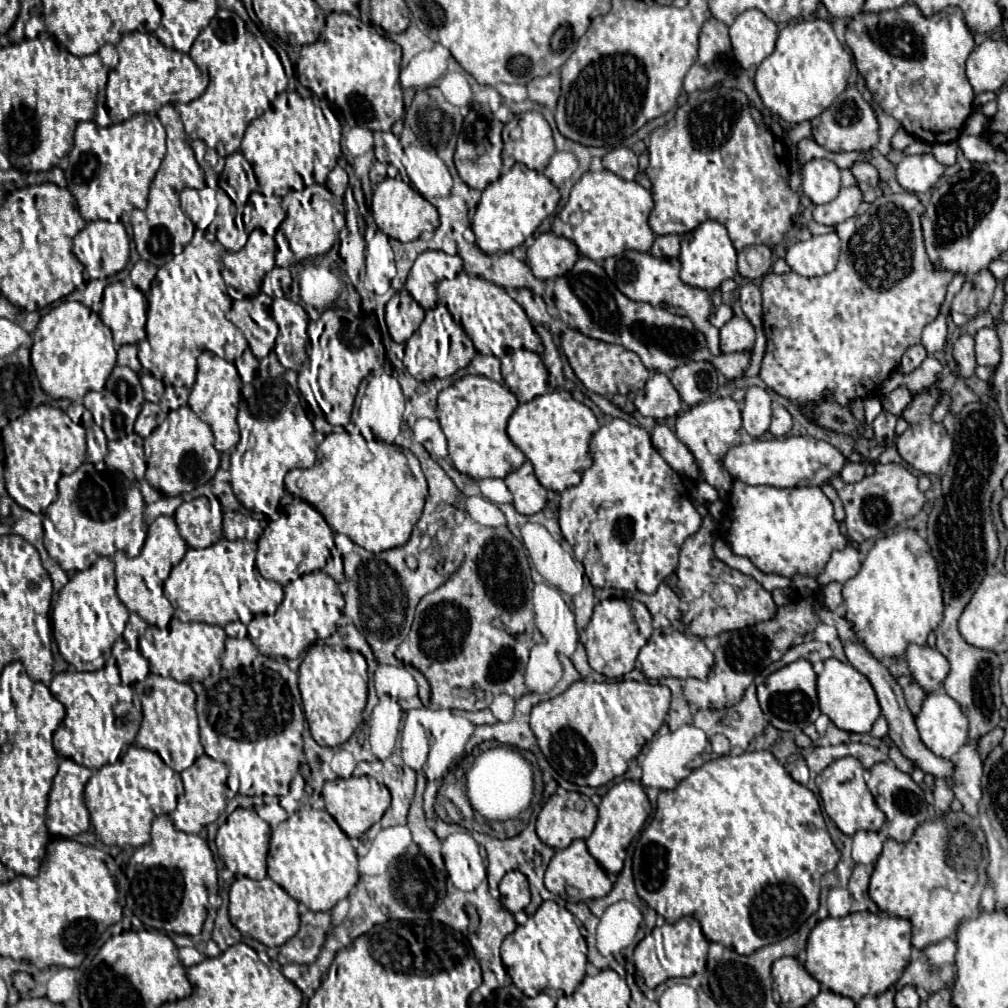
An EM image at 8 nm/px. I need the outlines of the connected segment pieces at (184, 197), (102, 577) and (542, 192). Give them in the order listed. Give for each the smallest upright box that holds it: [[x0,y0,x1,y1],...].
[[180,187,216,229],[52,557,128,671],[472,163,560,255]]

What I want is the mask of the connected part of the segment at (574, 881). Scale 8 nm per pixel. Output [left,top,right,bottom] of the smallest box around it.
[544,841,612,903]

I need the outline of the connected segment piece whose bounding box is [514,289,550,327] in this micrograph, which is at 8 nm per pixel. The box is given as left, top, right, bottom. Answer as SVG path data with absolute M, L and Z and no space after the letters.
M516 289L516 303L522 305L522 309L526 311L526 315L536 321L536 323L542 323L548 327L548 321L550 321L550 315L546 313L546 303L536 297L530 289Z

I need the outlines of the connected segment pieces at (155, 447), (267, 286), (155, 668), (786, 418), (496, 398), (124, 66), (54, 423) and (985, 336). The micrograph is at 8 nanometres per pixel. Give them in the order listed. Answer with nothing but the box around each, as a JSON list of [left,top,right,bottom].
[[144,405,220,497],[261,266,292,298],[139,619,226,682],[770,407,792,437],[438,375,524,479],[106,31,208,123],[1,405,86,513],[976,327,1000,369]]

